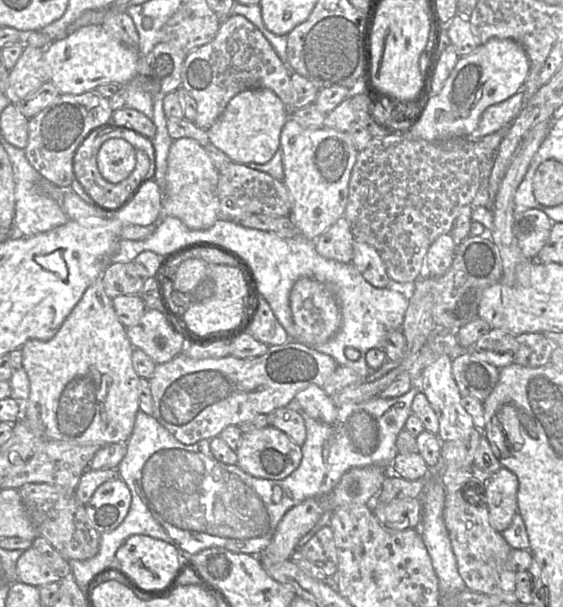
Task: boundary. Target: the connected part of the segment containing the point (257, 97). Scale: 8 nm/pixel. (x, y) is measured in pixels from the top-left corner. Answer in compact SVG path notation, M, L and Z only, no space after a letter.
M257 88L240 92L207 130L209 141L232 162L265 164L280 148L280 135L290 112L280 98L269 89Z

